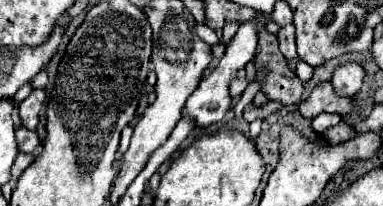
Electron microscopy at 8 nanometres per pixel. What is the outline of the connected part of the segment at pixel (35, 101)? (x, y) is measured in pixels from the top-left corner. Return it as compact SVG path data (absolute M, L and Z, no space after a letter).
M32 90L32 94L18 106L18 114L22 118L22 126L28 130L36 130L38 126L38 114L44 106L44 90Z

